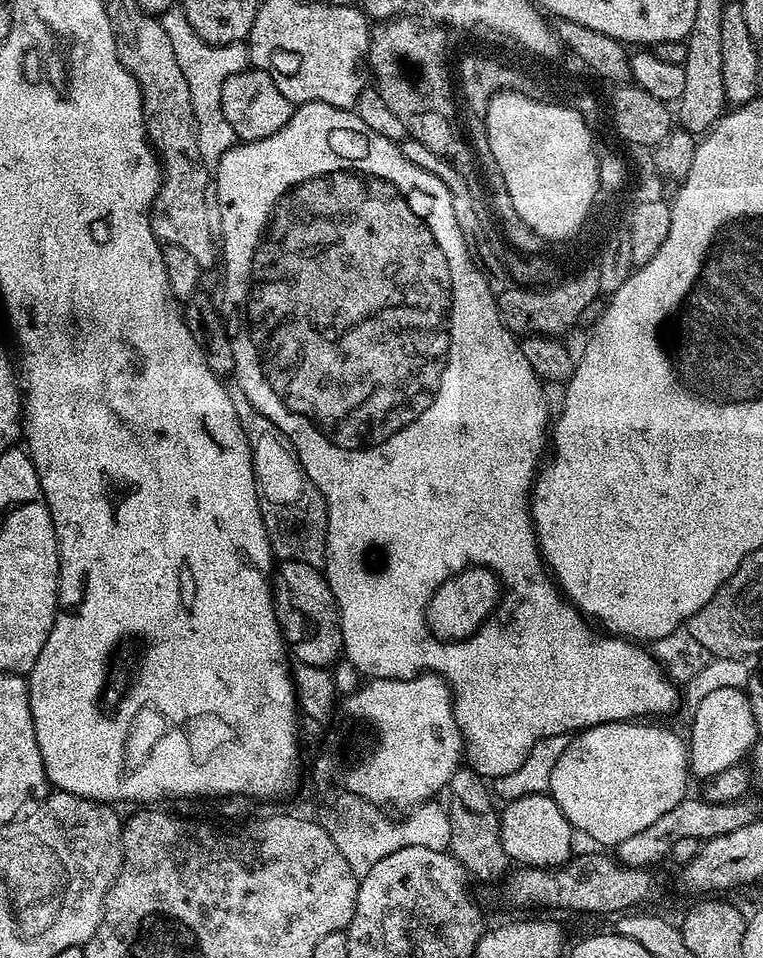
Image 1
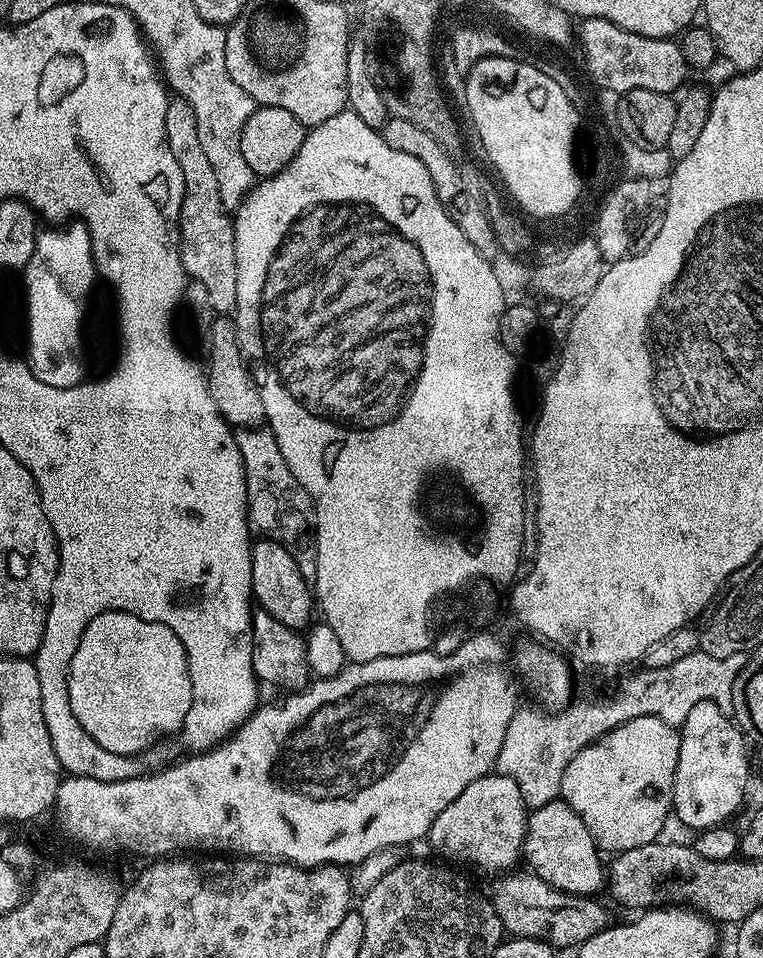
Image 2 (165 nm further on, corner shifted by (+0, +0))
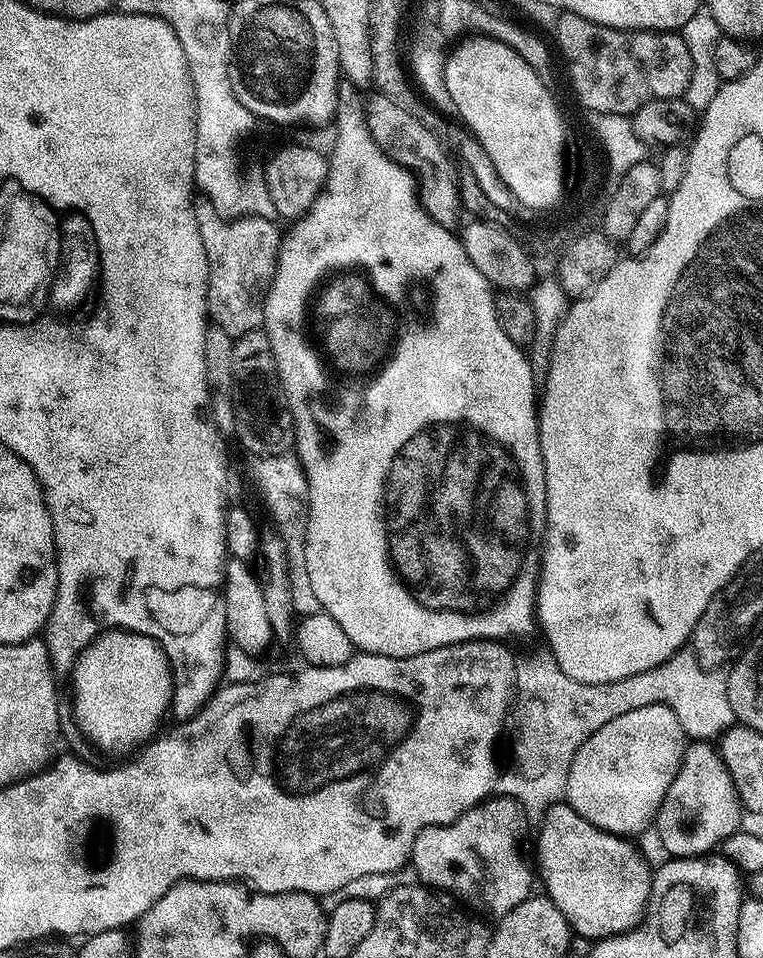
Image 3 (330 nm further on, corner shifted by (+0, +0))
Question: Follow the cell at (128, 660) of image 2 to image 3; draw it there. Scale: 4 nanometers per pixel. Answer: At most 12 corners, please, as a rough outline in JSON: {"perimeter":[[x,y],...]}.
{"perimeter":[[103,631],[73,664],[72,715],[125,756],[157,735],[175,688],[151,636]]}

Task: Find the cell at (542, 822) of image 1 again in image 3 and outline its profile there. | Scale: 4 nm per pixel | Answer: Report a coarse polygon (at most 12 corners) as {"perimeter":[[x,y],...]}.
{"perimeter":[[567,802],[539,817],[543,891],[588,942],[628,932],[653,869]]}

